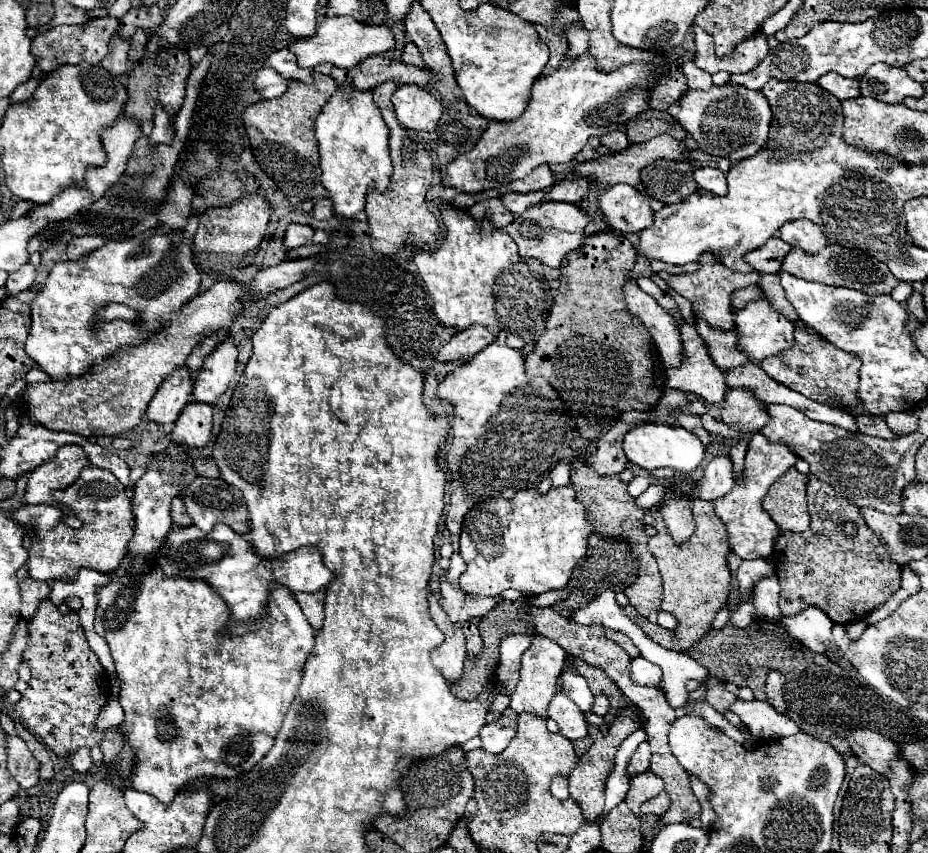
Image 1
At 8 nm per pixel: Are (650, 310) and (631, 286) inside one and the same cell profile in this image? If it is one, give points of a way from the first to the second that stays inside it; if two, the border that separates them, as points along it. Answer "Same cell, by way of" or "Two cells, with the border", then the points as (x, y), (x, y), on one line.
Same cell, by way of (644, 297)

